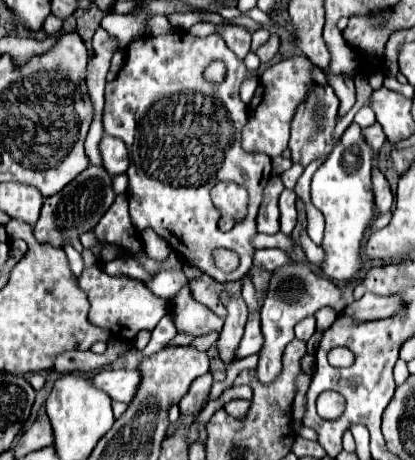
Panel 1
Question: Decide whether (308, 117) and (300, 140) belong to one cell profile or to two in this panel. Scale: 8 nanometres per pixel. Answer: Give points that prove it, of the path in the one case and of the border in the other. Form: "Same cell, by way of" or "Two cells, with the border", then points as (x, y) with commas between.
Same cell, by way of (308, 129)

